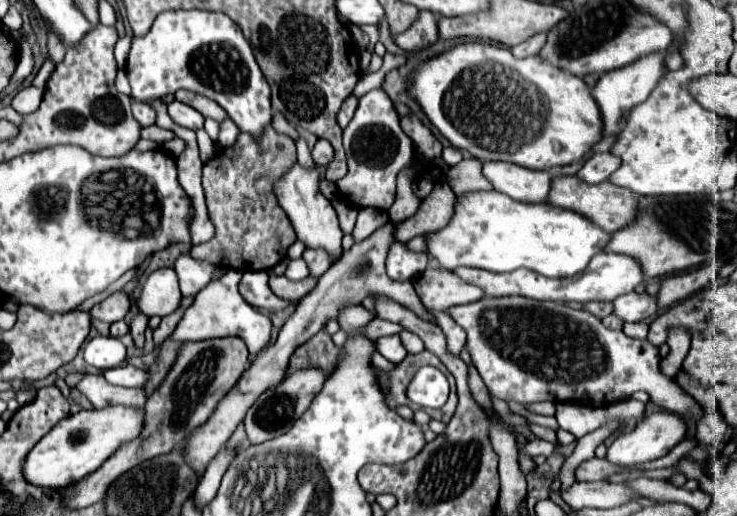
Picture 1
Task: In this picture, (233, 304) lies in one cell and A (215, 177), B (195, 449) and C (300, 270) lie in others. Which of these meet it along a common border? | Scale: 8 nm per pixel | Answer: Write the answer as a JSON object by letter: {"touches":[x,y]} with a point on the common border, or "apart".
{"A":{"touches":[235,269]},"B":{"touches":[259,352]},"C":"apart"}

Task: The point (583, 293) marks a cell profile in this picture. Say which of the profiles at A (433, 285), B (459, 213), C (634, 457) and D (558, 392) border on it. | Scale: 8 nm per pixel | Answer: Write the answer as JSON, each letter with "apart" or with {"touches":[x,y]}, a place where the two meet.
{"A":{"touches":[469,283]},"B":{"touches":[530,269]},"C":"apart","D":{"touches":[527,297]}}

